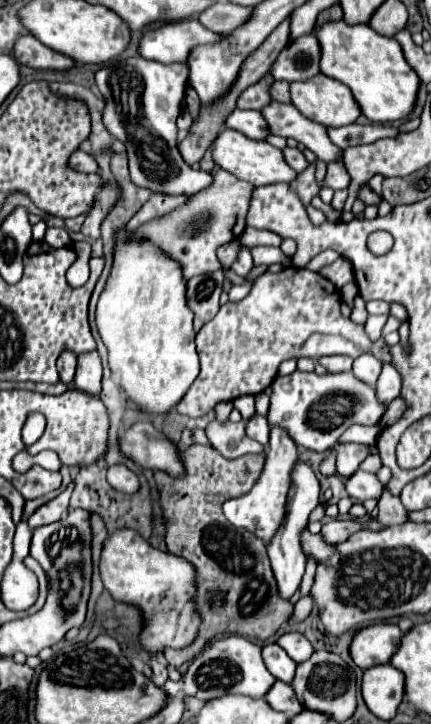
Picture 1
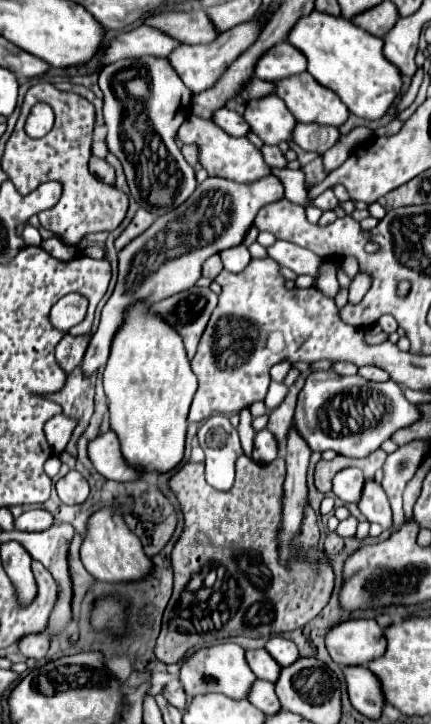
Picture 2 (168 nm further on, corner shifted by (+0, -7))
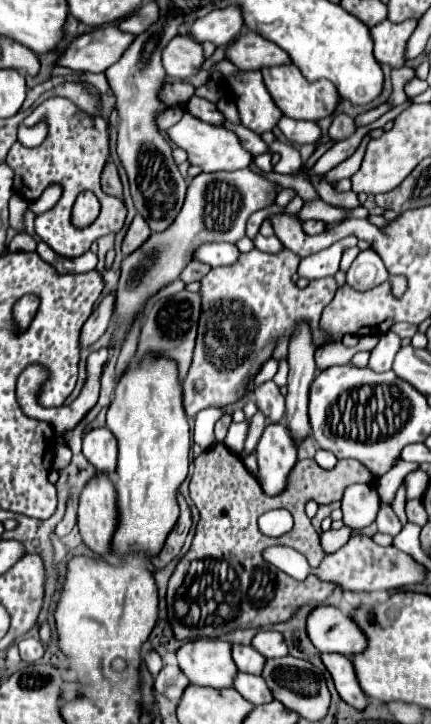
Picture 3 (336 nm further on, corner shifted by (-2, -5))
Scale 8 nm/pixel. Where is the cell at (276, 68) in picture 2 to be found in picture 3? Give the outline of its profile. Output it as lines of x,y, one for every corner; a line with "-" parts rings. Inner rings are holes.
251,30
235,40
235,44
227,50
227,58
243,72
291,64
291,58
283,52
283,48

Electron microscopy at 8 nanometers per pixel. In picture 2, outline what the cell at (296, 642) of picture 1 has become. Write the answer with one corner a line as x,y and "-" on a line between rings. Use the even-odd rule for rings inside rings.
273,636
269,638
269,642
265,644
265,650
271,654
271,658
279,664
279,666
289,666
299,658
297,646
281,636

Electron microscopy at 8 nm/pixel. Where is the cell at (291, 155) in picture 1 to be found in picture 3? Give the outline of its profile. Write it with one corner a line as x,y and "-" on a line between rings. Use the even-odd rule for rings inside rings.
227,122
227,124
225,124
225,128
233,130
233,132
239,136
239,140
241,140
243,148
245,148
247,152
251,152
253,156
259,156
259,154
269,152
269,146
261,140
261,136
259,136
259,134
255,134
255,132
251,132
249,128
245,128
245,126
235,126
235,124
231,124
231,122

